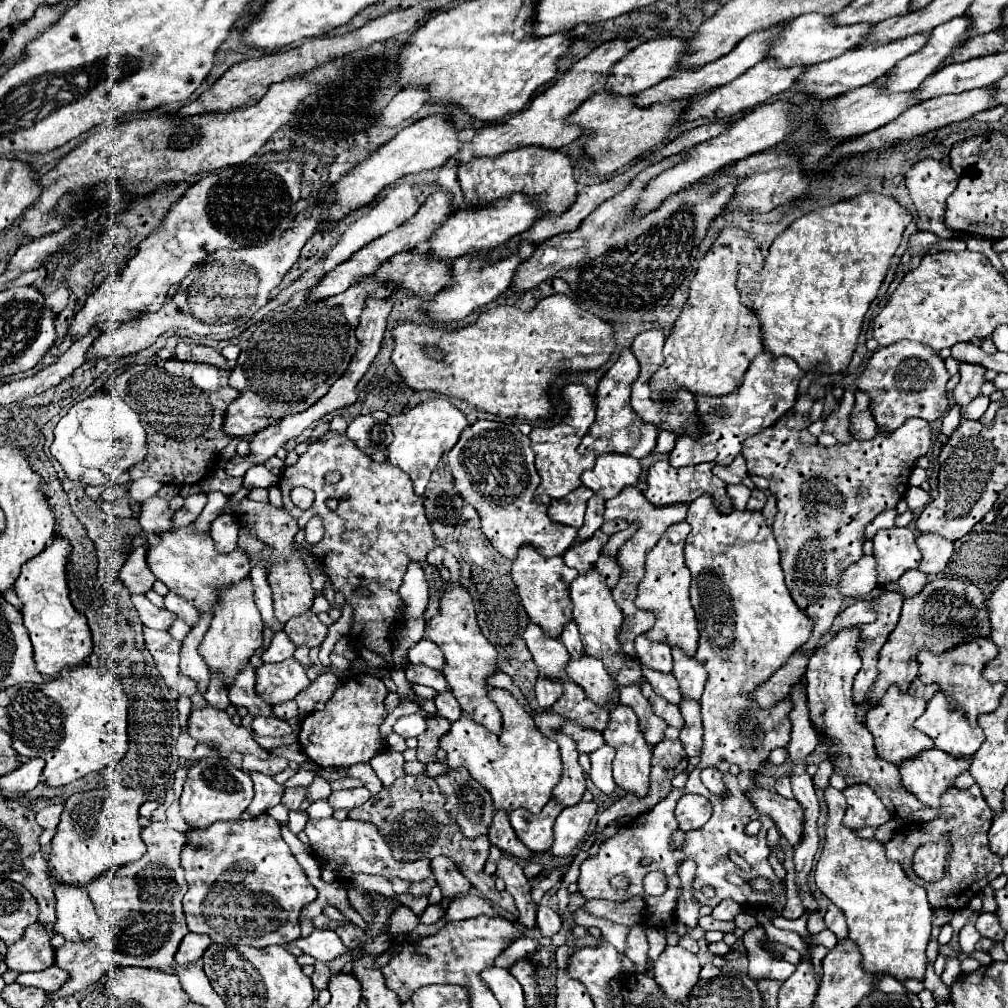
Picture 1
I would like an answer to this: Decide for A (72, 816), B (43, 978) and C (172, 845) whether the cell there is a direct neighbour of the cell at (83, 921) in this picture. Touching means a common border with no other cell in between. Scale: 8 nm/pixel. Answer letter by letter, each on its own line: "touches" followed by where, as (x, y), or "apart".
A: touches (61, 880)
B: apart
C: touches (90, 899)

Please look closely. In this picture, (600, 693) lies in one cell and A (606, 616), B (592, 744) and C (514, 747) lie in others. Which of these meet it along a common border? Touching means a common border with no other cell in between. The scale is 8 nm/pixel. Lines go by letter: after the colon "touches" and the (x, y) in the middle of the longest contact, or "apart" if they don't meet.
A: touches (604, 667)
B: apart
C: apart

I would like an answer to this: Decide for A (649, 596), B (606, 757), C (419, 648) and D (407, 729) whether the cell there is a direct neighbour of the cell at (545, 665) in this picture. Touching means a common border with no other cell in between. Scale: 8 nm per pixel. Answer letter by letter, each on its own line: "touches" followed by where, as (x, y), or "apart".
A: apart
B: apart
C: apart
D: apart

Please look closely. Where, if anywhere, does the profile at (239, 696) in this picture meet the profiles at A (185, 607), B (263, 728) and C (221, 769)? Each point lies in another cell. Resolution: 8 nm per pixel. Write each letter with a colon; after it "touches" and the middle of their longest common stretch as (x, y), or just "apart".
A: apart
B: touches (263, 715)
C: apart

